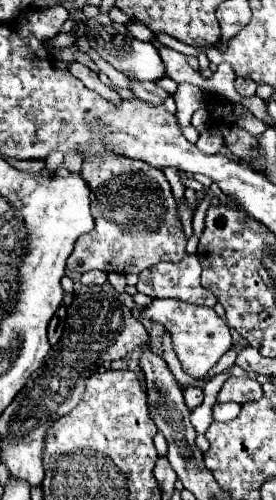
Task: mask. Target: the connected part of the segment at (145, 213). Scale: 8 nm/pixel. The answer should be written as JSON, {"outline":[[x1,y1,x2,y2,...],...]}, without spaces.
{"outline":[[104,146,98,154,82,162,82,176,92,190,92,216,96,226,76,240,74,252,66,262,68,270,78,274,88,270,140,274,160,260,182,260,186,236,162,170]]}

